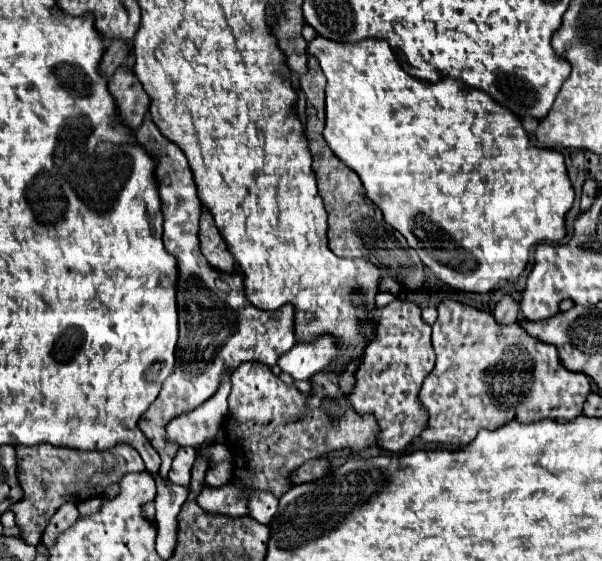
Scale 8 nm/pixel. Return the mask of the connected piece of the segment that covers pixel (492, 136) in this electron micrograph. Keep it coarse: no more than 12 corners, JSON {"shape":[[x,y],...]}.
{"shape":[[316,37],[324,139],[458,291],[566,237],[564,155],[382,39]]}

